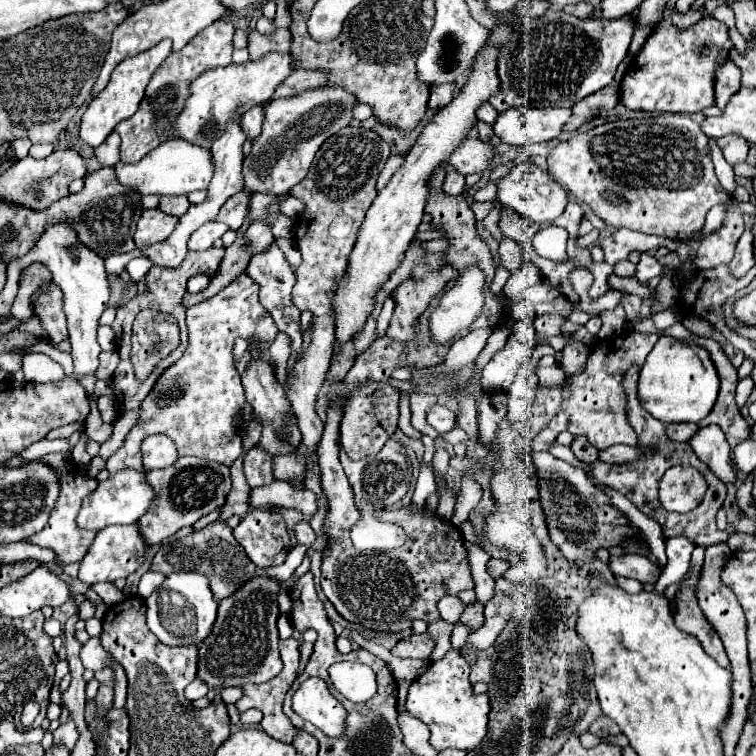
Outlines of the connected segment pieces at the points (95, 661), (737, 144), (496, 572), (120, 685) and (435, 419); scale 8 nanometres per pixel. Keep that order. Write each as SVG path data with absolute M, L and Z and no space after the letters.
M90 637L90 641L82 645L80 659L82 659L82 663L84 663L86 669L98 671L98 669L102 669L108 663L110 655L104 651L104 647L100 645L100 639L98 637Z
M736 135L722 137L722 139L718 139L718 147L722 149L724 159L726 159L730 165L744 163L746 157L748 157L748 143L746 143L746 139L742 139L742 137L736 137Z
M490 559L488 561L488 573L492 575L492 579L500 579L504 577L504 573L508 571L508 561L502 561L502 559Z
M114 663L114 671L116 671L114 675L116 683L114 683L113 707L124 708L126 705L126 673L118 663Z
M436 403L436 405L430 407L426 419L428 419L428 423L436 431L452 431L454 427L458 427L458 415L456 415L456 411L452 411L452 409L448 409L448 407L440 405L440 403Z

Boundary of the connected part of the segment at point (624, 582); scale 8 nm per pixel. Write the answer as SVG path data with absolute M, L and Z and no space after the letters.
M616 577L616 579L620 583L620 587L624 591L628 591L628 593L642 593L644 591L644 585L640 581L636 581L636 579L626 579L626 577Z

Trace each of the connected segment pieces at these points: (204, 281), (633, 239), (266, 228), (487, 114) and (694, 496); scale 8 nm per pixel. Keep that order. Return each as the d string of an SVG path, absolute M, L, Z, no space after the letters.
M198 273L198 275L194 275L194 277L190 277L190 279L188 279L188 291L190 291L190 293L202 291L202 289L208 285L208 281L210 281L210 277L208 277L208 275Z
M618 229L616 235L604 239L602 243L604 249L604 257L610 265L614 265L620 259L626 259L630 251L650 251L650 249L658 249L658 247L670 247L674 249L672 241L662 239L662 237L654 237L654 235L642 235L640 231L632 231L632 229Z
M258 219L248 227L248 243L252 247L252 253L260 253L264 251L268 245L274 243L274 235L272 235L272 227Z
M486 103L486 105L478 111L478 119L484 121L484 123L488 123L488 125L494 125L496 119L498 119L498 111L496 111L490 103Z
M690 465L670 467L660 479L658 501L666 511L688 513L706 493L704 477Z

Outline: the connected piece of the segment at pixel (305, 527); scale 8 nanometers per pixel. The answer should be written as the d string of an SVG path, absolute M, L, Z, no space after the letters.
M302 520L300 523L297 523L294 526L293 530L298 544L305 545L308 548L310 548L310 546L317 538L316 533L311 528L310 524L307 523L305 520Z

